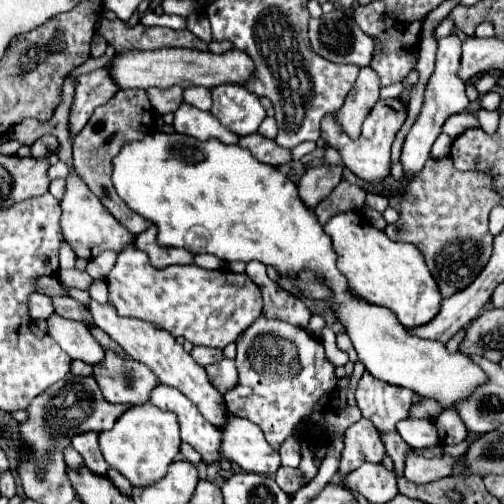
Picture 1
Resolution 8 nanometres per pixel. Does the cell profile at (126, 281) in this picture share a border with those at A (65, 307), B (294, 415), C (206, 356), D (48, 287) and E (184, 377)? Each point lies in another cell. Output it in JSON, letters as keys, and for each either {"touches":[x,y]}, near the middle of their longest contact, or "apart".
{"A":"apart","B":{"touches":[247,327]},"C":{"touches":[209,347]},"D":"apart","E":{"touches":[141,320]}}

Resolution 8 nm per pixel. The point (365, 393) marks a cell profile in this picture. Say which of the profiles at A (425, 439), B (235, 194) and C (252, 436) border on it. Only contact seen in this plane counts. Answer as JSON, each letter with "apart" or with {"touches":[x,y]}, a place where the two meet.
{"A":{"touches":[399,421]},"B":{"touches":[389,383]},"C":"apart"}

